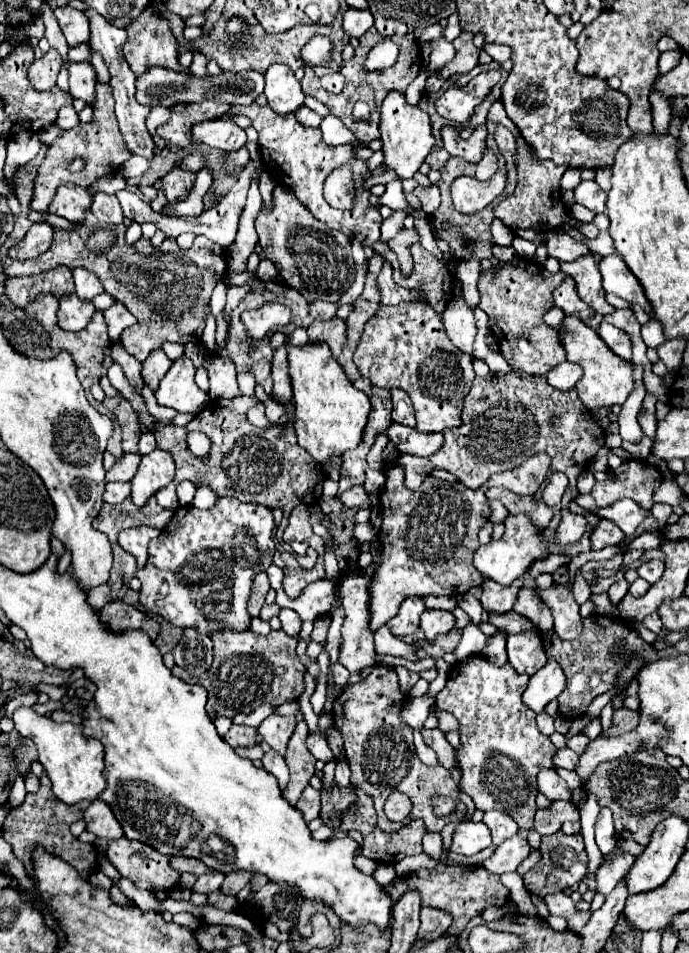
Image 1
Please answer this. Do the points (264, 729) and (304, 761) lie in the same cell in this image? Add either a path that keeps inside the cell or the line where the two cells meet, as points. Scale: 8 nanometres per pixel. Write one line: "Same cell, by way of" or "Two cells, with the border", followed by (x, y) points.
Two cells, with the border (285, 757), (287, 753), (288, 741), (290, 741), (290, 737), (293, 735), (297, 722)

